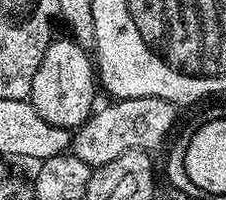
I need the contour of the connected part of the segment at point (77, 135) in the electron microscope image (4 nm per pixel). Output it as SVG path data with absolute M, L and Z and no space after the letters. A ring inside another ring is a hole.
M159 97L109 101L106 107L98 106L87 122L72 132L71 153L79 157L79 161L87 161L89 167L95 168L107 165L107 161L115 161L115 157L123 157L123 153L128 151L152 152L153 147L166 142L179 118L177 111L178 104L168 103Z

